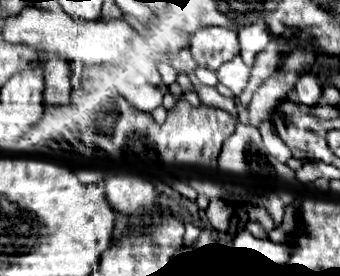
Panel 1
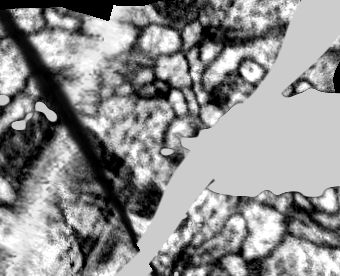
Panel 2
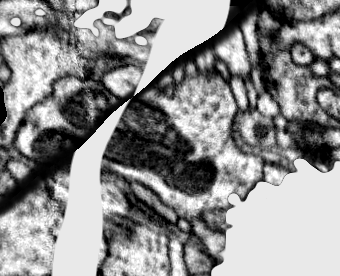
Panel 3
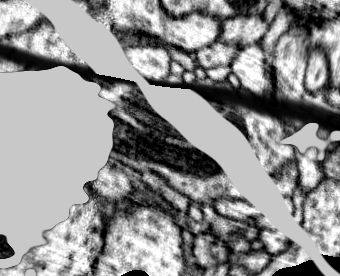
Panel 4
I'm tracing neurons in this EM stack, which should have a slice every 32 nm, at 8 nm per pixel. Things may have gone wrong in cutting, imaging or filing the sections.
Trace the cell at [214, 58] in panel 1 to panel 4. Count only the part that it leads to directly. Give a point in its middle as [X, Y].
[243, 31]

